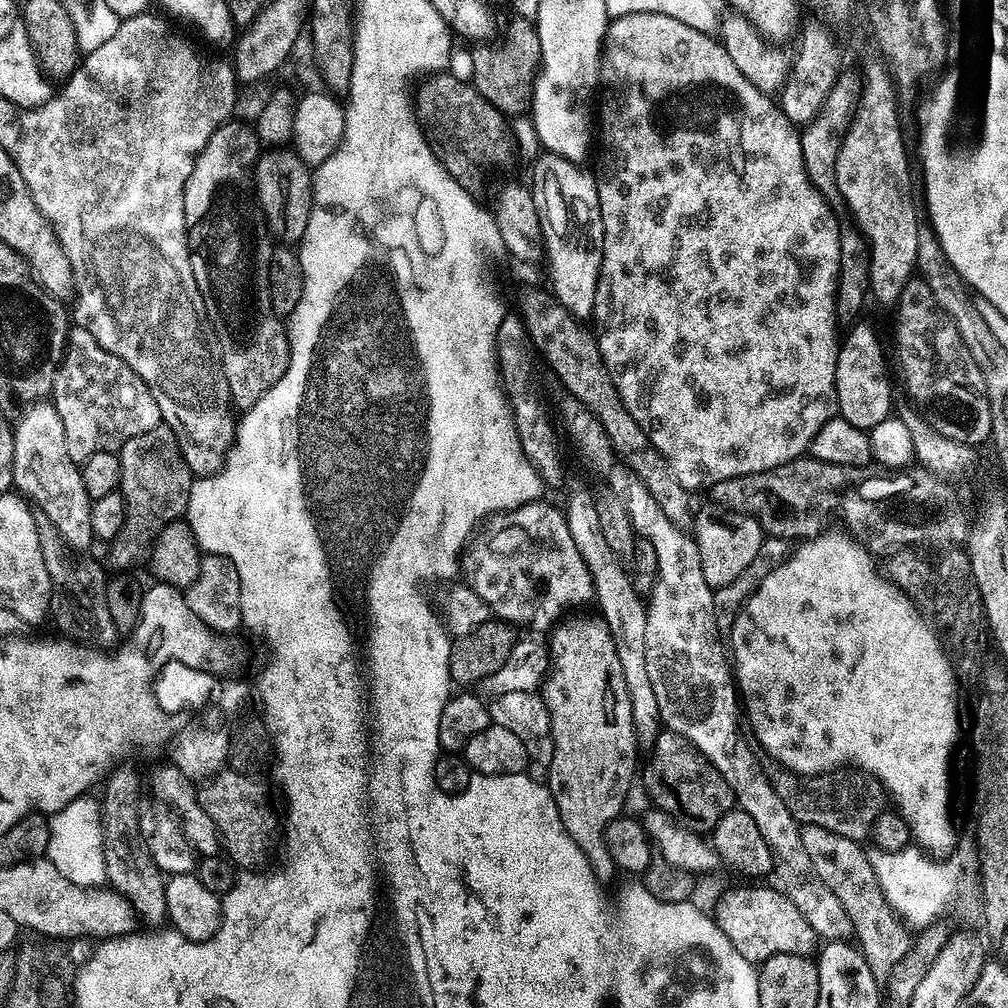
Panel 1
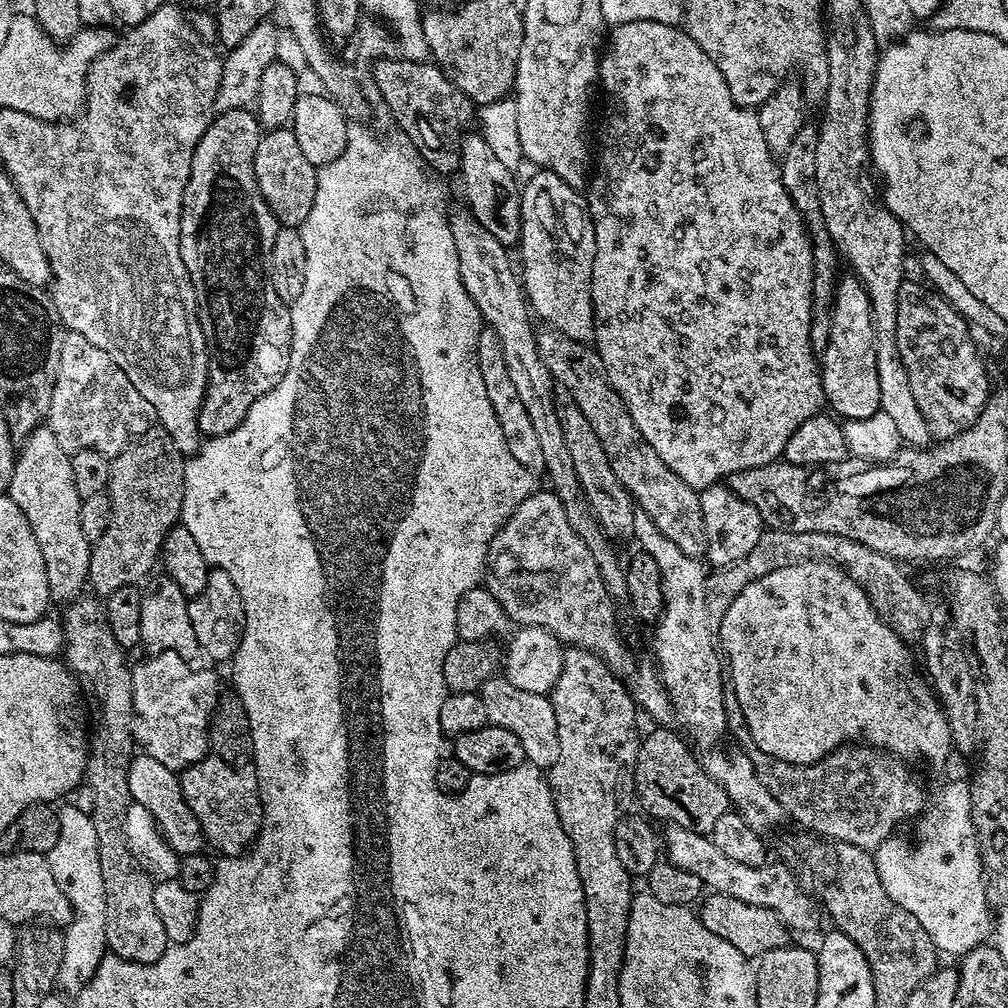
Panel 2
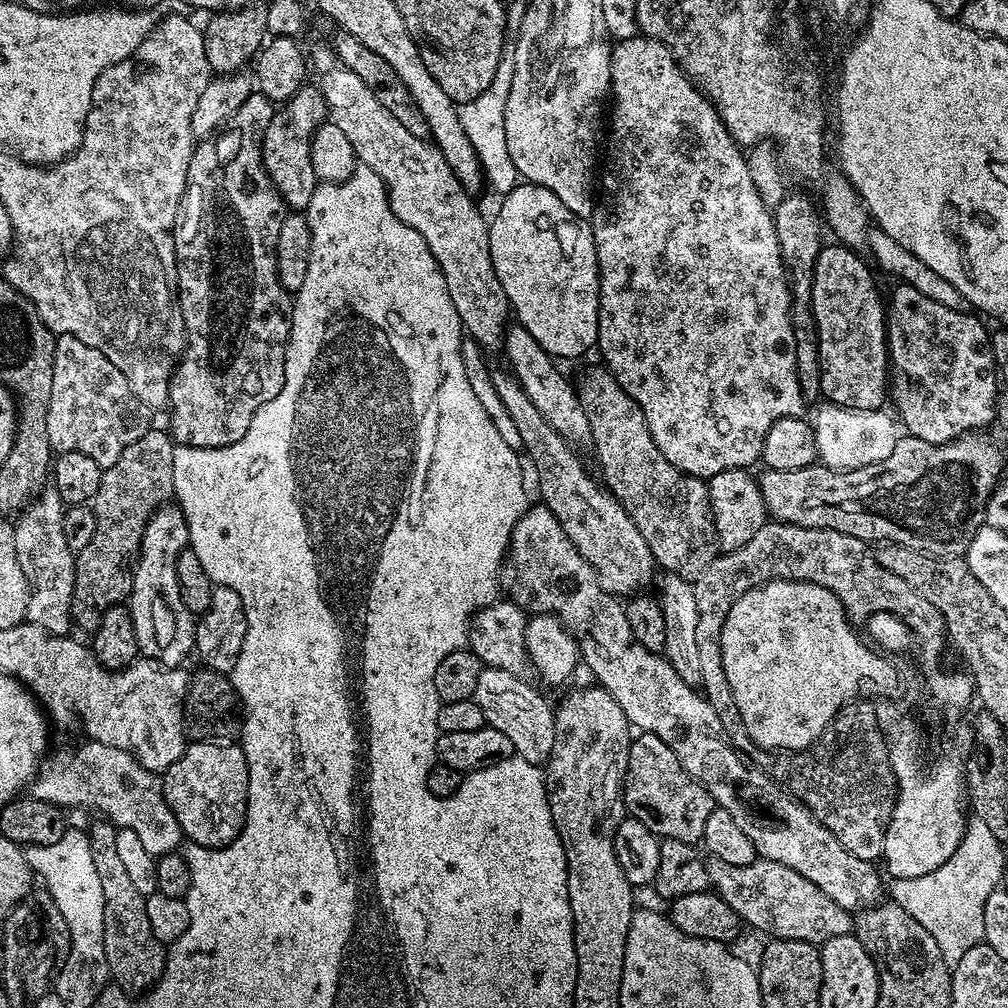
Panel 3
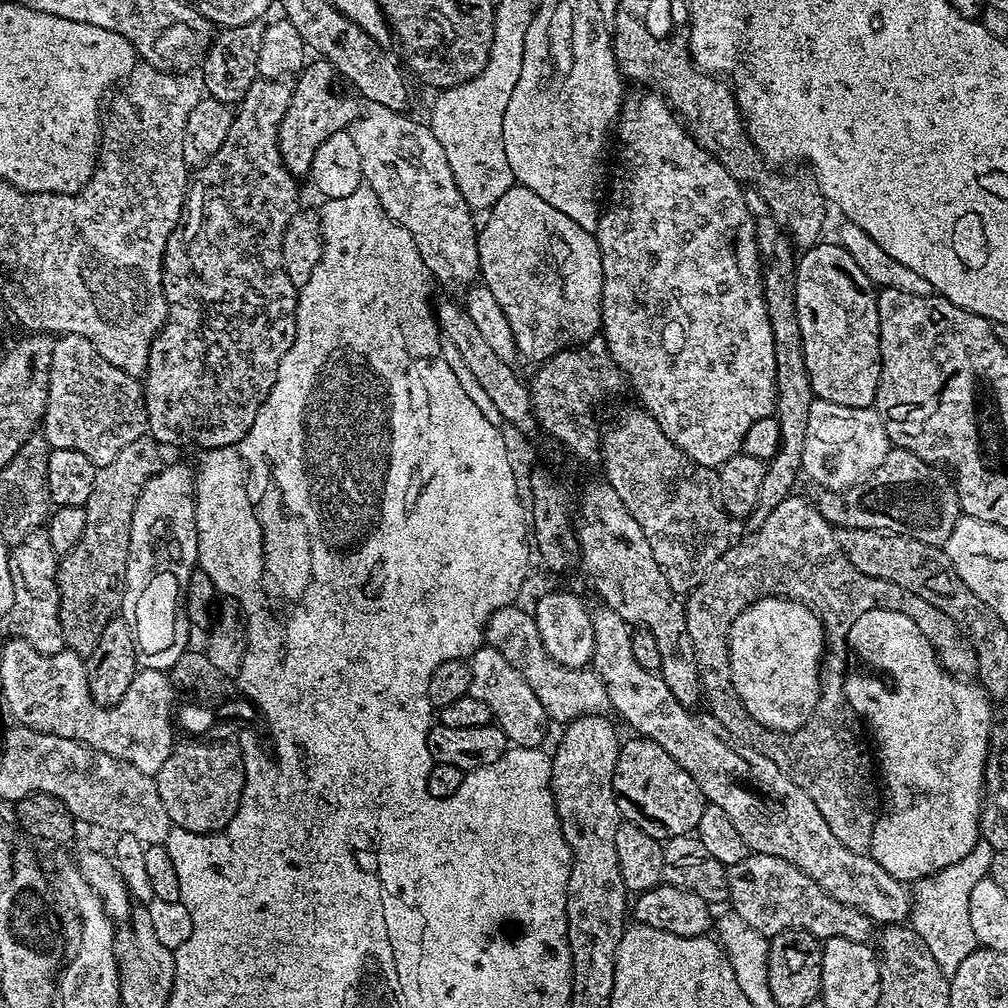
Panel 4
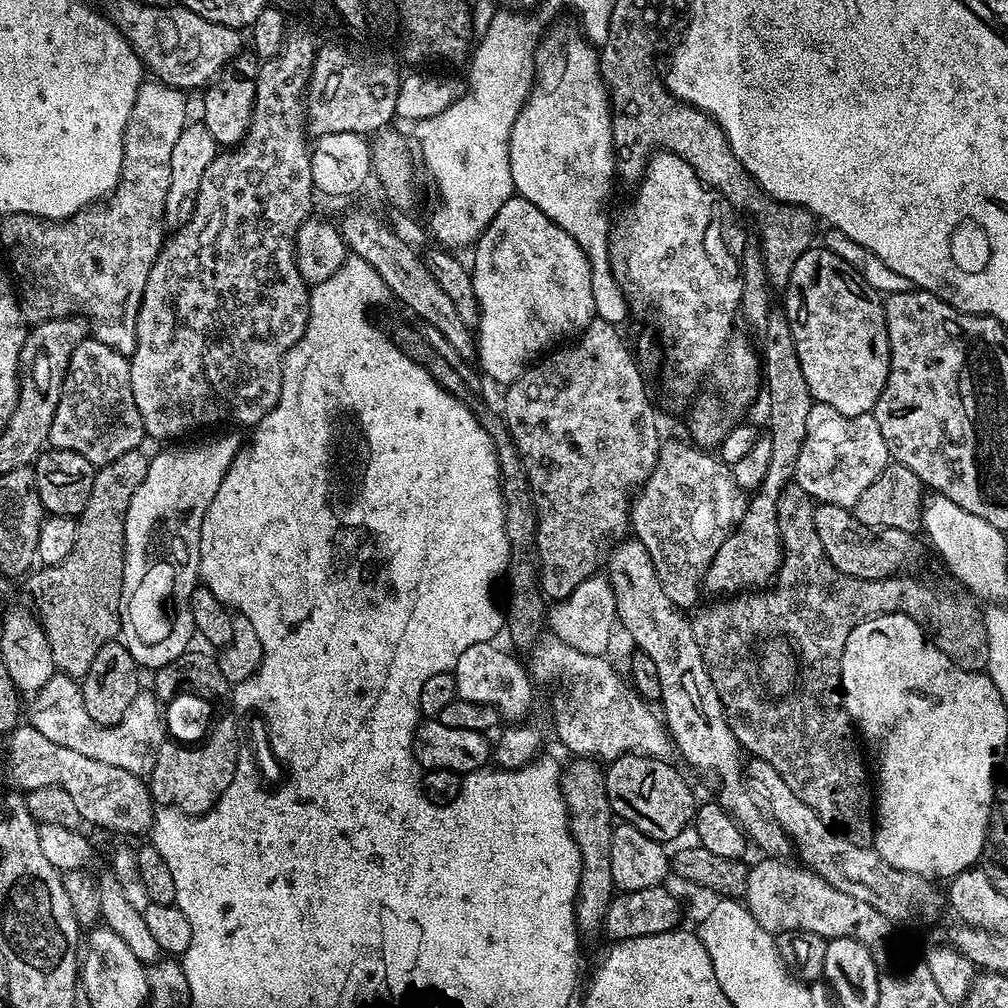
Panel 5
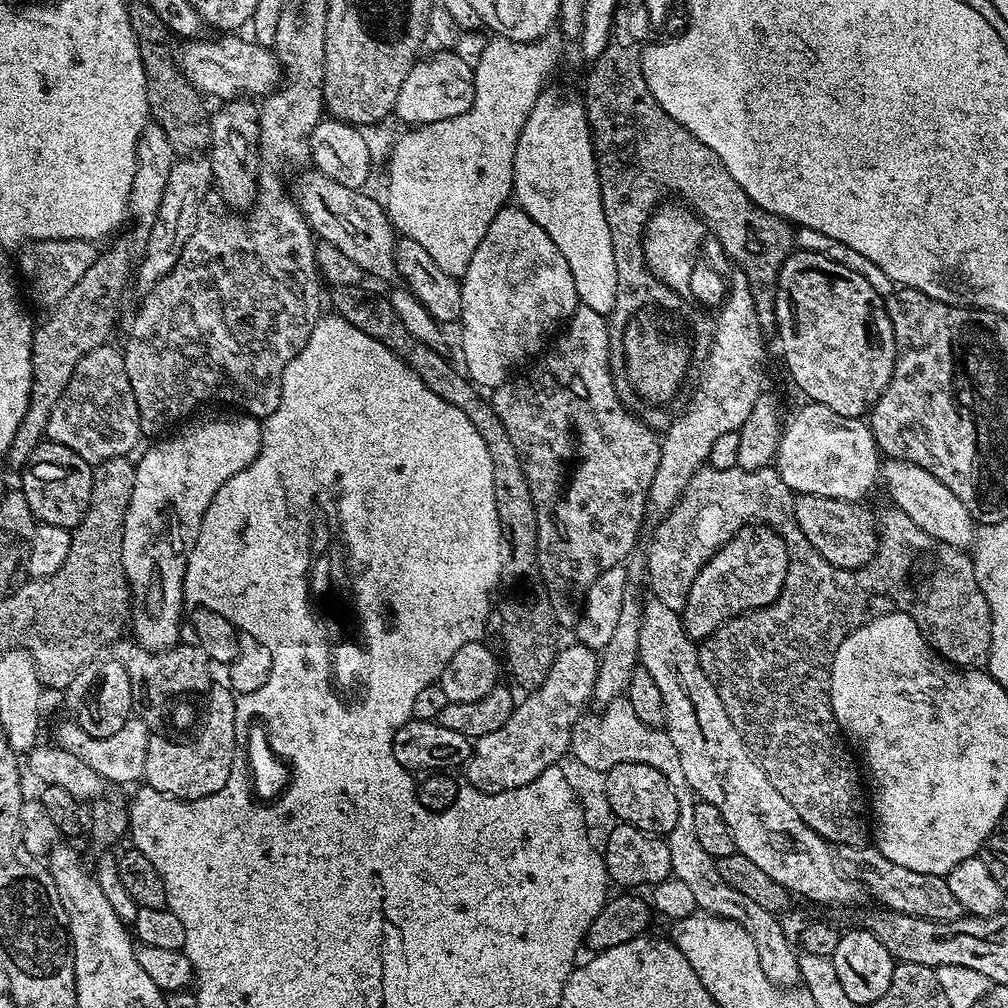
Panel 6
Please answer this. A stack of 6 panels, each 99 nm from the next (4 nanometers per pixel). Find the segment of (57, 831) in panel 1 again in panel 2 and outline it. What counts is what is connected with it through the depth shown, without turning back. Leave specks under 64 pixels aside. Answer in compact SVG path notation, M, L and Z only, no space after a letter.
M76 806L60 808L58 812L59 834L56 846L46 855L50 874L54 874L54 882L66 894L72 906L73 920L65 925L62 964L58 969L59 987L64 987L70 996L78 994L86 982L94 976L98 964L107 955L107 942L105 932L105 882L102 879L101 862L98 859L97 835L91 815Z

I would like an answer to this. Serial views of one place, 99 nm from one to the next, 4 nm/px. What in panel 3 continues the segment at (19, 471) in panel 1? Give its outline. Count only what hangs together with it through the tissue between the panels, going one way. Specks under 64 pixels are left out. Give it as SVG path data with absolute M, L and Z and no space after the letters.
M48 490L42 498L28 505L15 521L12 537L16 557L28 573L30 595L28 597L27 623L42 626L55 636L65 635L73 627L72 599L76 582L76 557L66 546L66 534L62 530L65 503L60 493Z

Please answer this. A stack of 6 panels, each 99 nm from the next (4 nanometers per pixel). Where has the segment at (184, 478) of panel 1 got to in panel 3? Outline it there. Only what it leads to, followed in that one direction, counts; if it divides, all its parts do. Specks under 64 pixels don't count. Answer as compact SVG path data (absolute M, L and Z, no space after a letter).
M149 430L134 442L134 446L126 446L122 450L122 458L114 462L114 466L103 469L100 474L98 494L92 500L92 509L96 515L96 533L90 538L90 546L86 550L75 553L76 582L72 599L72 619L75 627L81 628L85 634L96 631L102 622L102 614L115 604L124 604L127 596L134 589L134 569L140 559L140 547L150 518L161 506L167 505L174 496L174 441L167 431Z

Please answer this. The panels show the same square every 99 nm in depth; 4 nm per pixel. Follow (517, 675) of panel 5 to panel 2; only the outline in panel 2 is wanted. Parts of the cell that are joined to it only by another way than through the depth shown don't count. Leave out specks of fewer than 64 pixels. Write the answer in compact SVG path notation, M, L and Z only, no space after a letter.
M500 674L487 680L479 694L486 705L488 722L516 735L518 742L522 742L525 761L529 765L533 764L533 769L547 770L554 766L554 761L558 759L558 722L548 696L530 694L530 690L518 690L518 686L510 686L510 682Z

